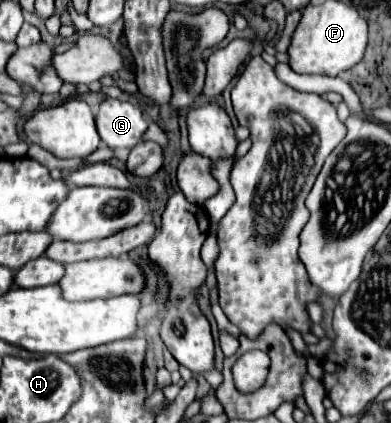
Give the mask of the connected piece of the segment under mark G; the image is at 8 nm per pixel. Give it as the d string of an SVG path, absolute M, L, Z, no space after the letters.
M105 99L97 111L97 131L111 149L133 149L147 131L143 111L121 99Z

